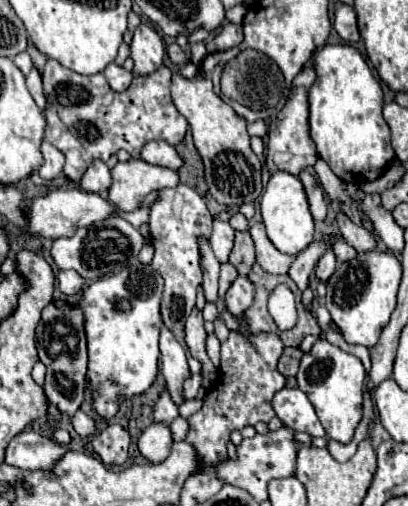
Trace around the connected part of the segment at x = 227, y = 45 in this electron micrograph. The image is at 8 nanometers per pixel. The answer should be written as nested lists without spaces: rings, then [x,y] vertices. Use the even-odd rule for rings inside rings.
[[[226,22],[222,26],[222,30],[206,42],[206,48],[208,48],[208,52],[222,52],[222,50],[230,50],[230,48],[238,46],[242,40],[244,40],[242,26]]]

